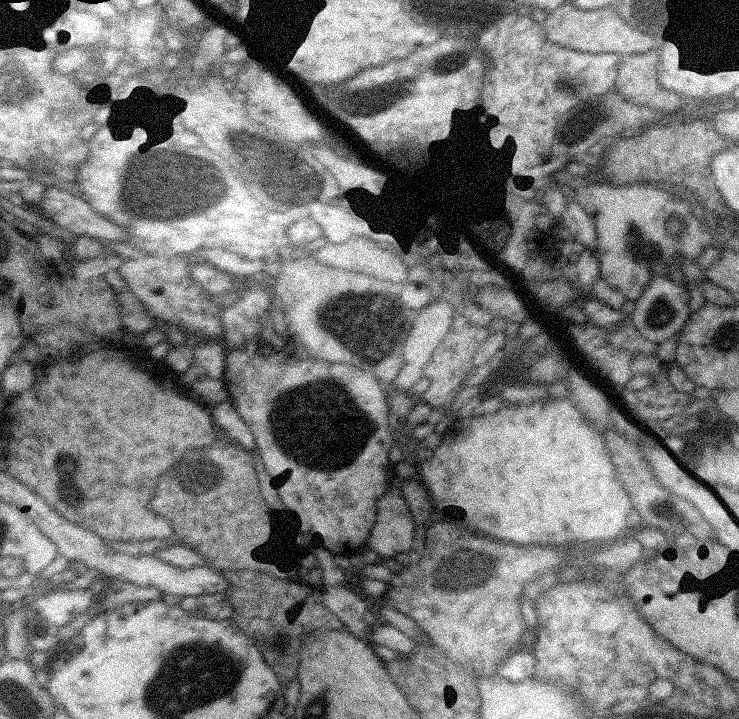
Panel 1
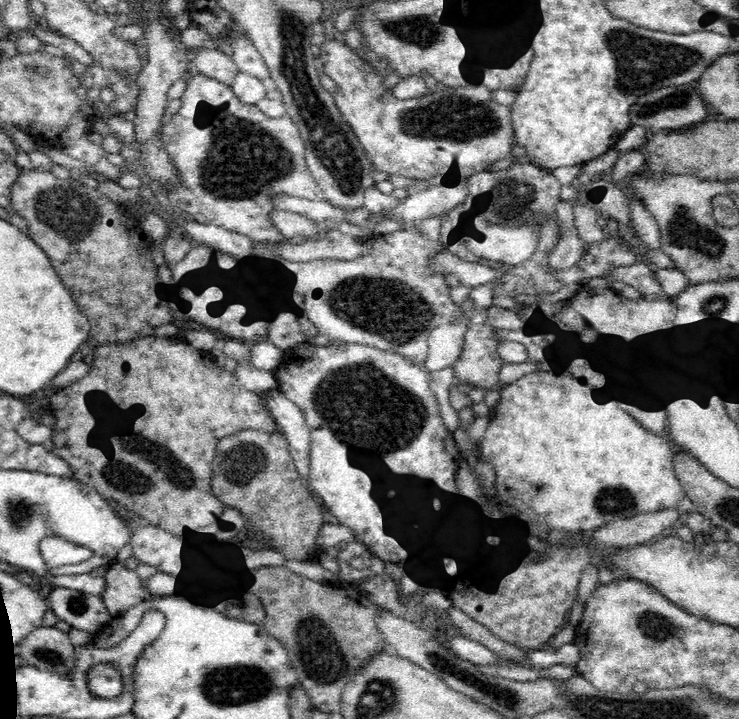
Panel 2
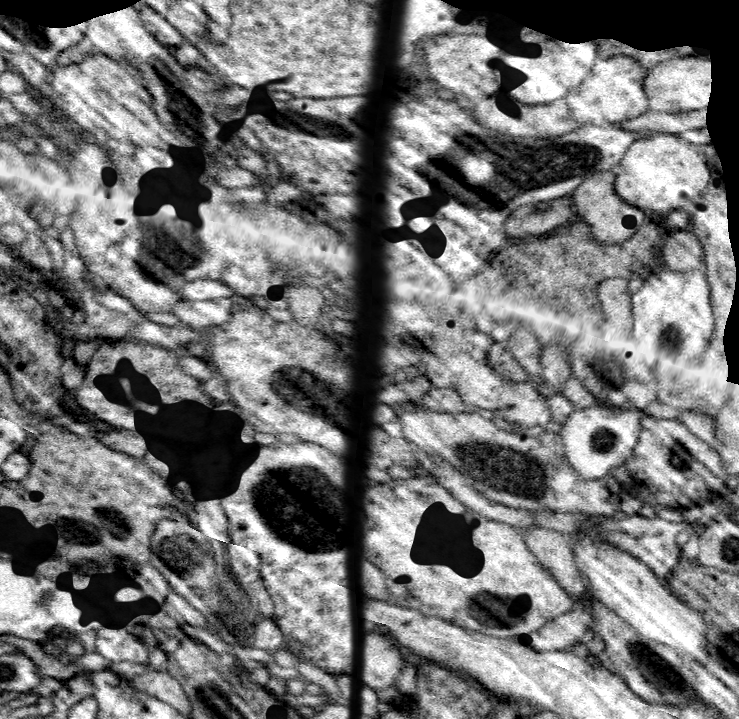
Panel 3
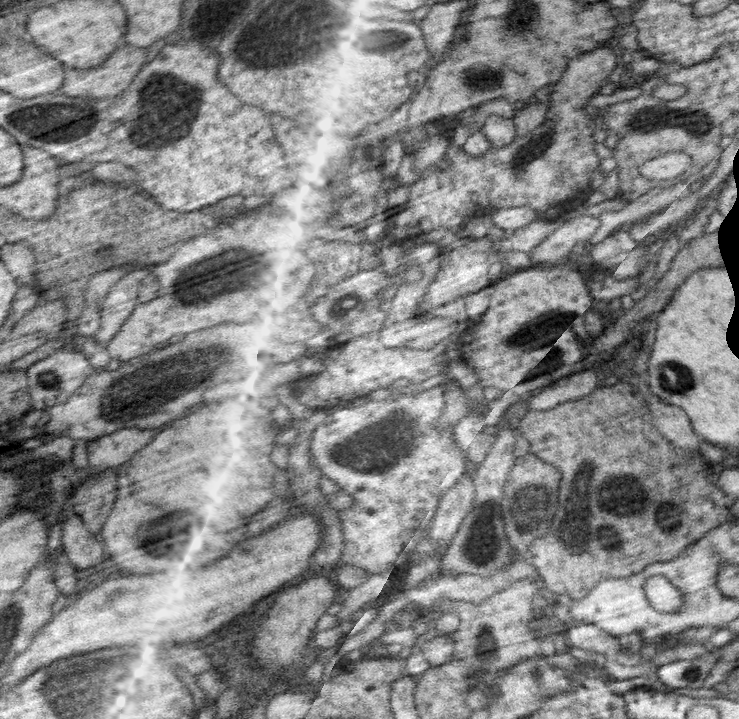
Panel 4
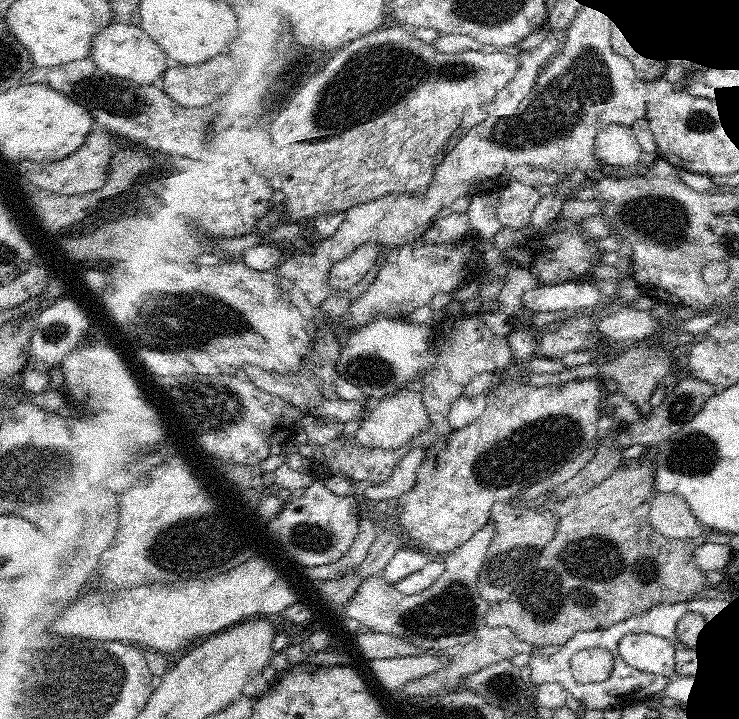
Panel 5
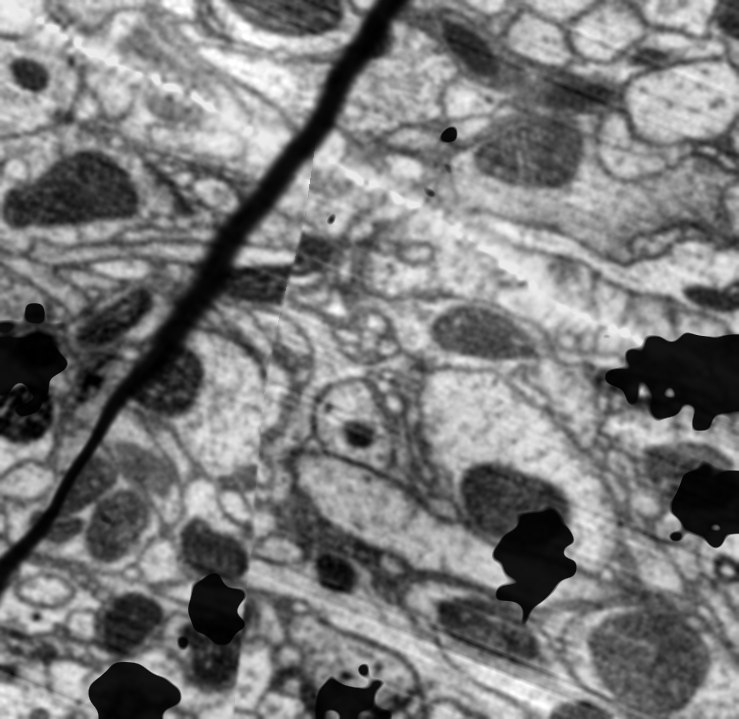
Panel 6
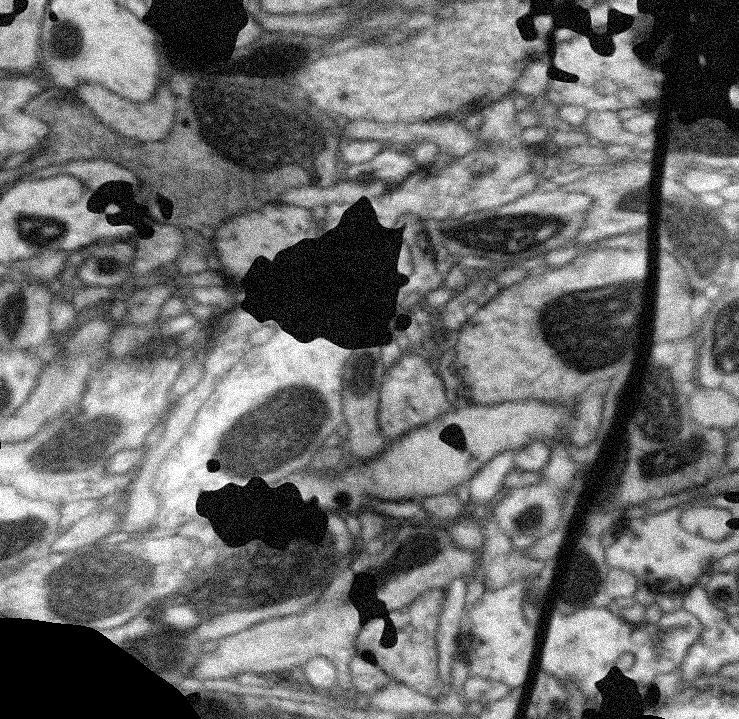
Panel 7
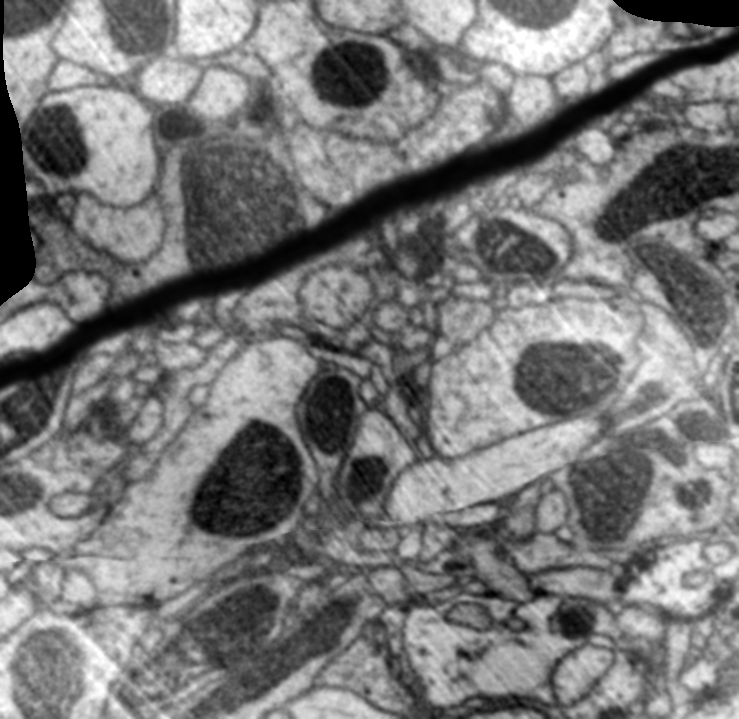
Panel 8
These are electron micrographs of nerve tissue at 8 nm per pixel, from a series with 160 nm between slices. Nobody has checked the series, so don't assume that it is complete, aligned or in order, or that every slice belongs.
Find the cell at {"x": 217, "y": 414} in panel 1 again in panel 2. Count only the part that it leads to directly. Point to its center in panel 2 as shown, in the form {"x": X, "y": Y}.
{"x": 289, "y": 416}

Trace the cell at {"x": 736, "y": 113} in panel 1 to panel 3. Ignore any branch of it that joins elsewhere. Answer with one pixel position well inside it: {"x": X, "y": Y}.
{"x": 682, "y": 251}

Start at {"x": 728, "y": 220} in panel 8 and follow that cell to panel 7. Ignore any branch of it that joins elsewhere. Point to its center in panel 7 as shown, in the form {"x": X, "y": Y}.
{"x": 704, "y": 182}

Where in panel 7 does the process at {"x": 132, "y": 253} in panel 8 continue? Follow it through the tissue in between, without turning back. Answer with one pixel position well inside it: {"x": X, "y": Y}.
{"x": 144, "y": 123}

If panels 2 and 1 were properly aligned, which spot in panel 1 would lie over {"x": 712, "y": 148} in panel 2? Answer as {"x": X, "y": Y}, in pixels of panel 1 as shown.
{"x": 664, "y": 153}

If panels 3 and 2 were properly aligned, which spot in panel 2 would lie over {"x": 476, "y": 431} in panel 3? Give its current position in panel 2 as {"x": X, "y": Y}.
{"x": 597, "y": 308}

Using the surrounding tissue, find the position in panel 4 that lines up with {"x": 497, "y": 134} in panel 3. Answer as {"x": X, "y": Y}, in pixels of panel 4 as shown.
{"x": 119, "y": 80}

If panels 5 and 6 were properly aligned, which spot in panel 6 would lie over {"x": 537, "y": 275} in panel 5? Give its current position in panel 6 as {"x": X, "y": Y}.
{"x": 196, "y": 249}

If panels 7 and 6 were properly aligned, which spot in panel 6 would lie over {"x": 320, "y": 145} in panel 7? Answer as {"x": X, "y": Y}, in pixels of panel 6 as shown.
{"x": 454, "y": 161}

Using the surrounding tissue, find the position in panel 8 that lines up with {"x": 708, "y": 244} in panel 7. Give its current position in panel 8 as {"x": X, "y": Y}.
{"x": 704, "y": 301}

